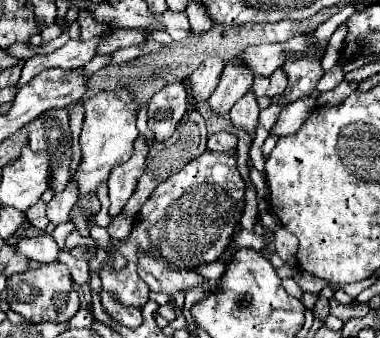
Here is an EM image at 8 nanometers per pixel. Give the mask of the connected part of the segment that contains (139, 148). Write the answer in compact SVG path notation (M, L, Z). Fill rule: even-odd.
M139 134L135 140L135 152L133 152L131 160L127 160L125 164L119 164L109 174L109 198L111 198L109 216L111 218L115 218L123 210L123 206L135 192L135 186L137 186L141 174L145 172L147 154L149 154L147 138Z

